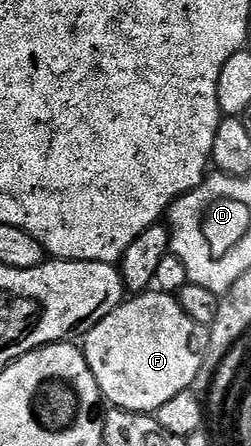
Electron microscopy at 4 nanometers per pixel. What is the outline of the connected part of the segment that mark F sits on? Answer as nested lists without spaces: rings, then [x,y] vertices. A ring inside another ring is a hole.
[[[151,289],[120,303],[117,309],[86,332],[84,339],[87,340],[82,340],[81,346],[83,356],[89,361],[89,369],[93,369],[93,377],[97,377],[99,392],[111,407],[119,407],[123,411],[158,413],[165,401],[194,388],[197,373],[201,373],[203,359],[207,356],[207,333],[208,328],[193,321],[193,317],[181,309],[176,296]]]

